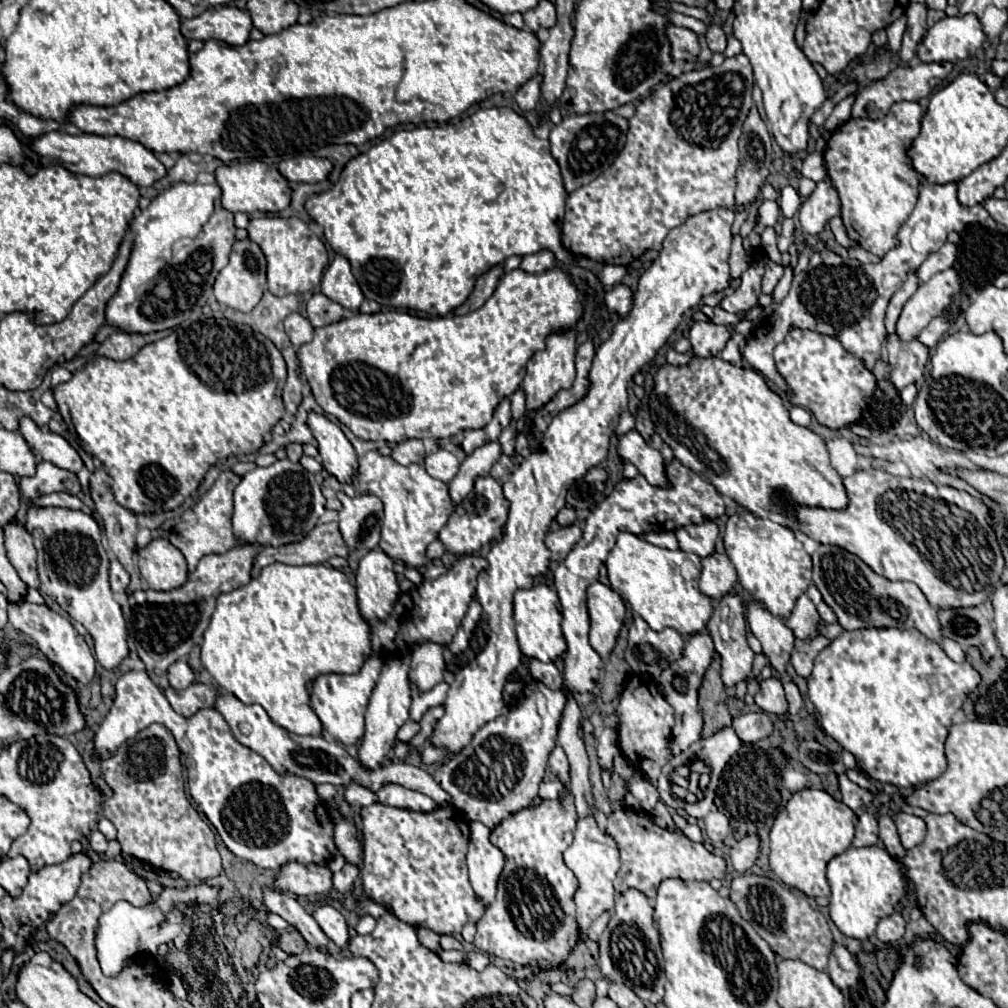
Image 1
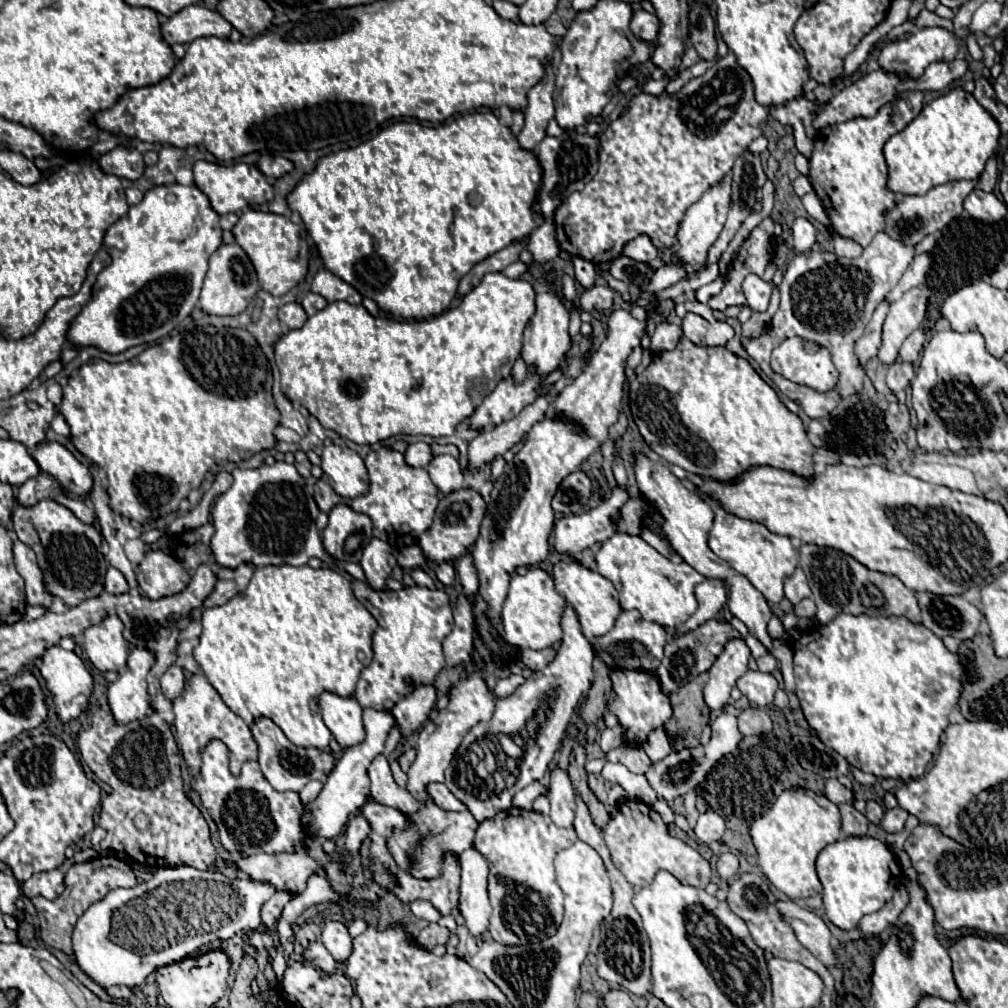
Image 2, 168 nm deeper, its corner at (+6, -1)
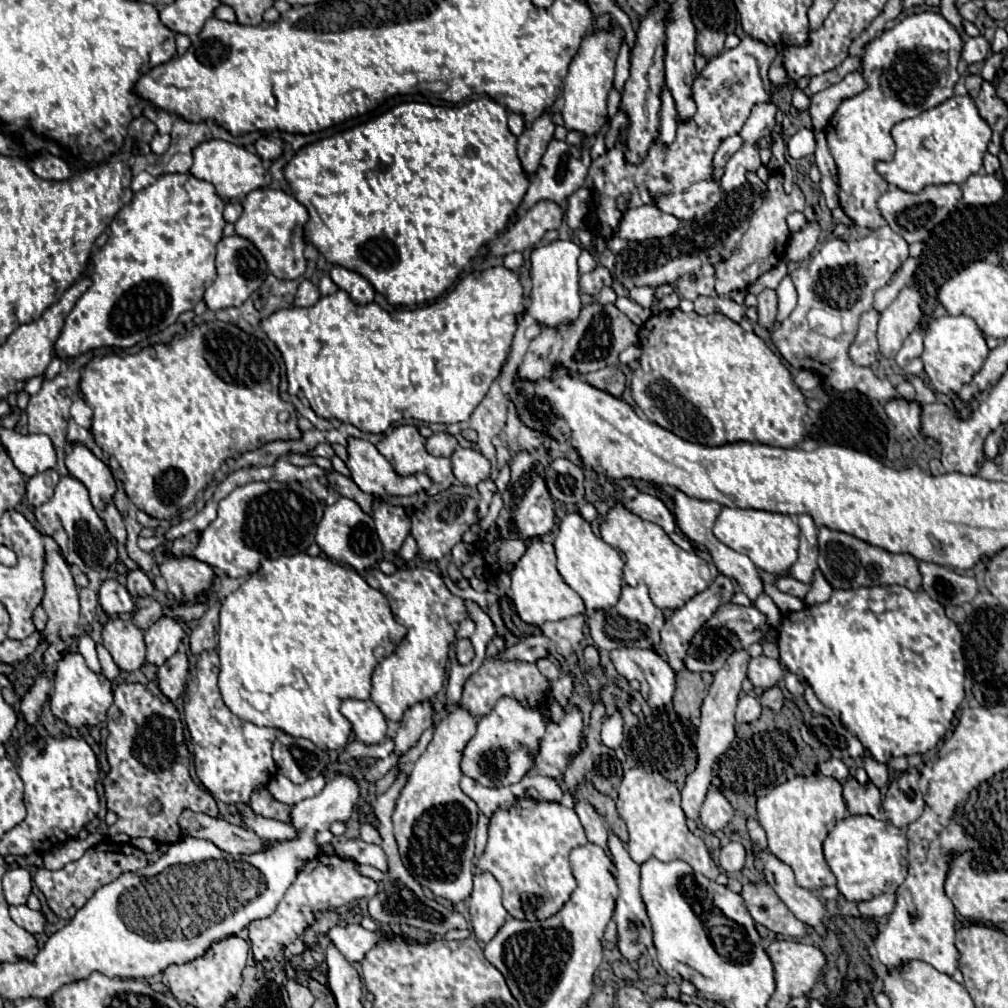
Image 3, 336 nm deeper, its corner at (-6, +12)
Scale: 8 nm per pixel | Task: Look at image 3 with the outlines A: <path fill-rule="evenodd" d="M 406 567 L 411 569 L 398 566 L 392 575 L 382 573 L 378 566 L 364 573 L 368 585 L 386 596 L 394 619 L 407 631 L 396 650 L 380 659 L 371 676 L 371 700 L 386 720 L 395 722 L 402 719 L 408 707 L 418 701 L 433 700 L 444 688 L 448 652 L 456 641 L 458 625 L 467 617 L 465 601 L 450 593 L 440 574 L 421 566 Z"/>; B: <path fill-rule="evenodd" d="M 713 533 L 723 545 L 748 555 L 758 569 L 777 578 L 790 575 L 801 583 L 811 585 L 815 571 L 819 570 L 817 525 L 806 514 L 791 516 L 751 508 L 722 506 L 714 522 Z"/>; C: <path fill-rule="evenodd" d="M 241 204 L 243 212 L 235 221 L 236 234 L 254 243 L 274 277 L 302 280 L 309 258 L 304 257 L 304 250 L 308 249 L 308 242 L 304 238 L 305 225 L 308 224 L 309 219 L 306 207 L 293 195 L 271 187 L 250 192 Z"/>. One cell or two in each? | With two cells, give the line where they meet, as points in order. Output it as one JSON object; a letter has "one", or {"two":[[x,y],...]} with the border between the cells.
{"A":"one","B":{"two":[[795,516],[799,527],[798,546],[796,558],[789,568],[789,574]]},"C":"one"}

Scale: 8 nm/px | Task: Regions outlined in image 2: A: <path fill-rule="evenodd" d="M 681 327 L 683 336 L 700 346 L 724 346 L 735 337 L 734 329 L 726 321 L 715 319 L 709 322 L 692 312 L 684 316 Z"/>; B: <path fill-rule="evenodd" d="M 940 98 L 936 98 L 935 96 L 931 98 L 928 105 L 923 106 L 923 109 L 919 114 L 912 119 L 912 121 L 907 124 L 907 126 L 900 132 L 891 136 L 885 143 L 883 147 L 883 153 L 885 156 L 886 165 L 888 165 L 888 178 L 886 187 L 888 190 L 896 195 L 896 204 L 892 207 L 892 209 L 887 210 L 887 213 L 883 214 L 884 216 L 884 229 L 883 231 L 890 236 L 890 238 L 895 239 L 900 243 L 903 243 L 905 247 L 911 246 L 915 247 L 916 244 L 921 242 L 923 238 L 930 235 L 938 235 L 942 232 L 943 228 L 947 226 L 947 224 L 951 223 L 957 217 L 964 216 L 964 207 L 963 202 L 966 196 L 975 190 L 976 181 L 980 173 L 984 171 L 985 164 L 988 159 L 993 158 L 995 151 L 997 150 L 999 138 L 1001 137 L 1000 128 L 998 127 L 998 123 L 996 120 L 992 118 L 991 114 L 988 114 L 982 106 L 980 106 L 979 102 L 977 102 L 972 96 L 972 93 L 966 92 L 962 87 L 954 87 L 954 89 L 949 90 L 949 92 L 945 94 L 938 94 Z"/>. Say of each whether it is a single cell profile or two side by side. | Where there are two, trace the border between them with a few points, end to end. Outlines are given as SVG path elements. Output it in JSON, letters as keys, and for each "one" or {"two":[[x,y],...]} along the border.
{"A":"one","B":{"two":[[976,180],[960,179],[947,181],[932,187],[922,194],[898,194],[896,196]]}}

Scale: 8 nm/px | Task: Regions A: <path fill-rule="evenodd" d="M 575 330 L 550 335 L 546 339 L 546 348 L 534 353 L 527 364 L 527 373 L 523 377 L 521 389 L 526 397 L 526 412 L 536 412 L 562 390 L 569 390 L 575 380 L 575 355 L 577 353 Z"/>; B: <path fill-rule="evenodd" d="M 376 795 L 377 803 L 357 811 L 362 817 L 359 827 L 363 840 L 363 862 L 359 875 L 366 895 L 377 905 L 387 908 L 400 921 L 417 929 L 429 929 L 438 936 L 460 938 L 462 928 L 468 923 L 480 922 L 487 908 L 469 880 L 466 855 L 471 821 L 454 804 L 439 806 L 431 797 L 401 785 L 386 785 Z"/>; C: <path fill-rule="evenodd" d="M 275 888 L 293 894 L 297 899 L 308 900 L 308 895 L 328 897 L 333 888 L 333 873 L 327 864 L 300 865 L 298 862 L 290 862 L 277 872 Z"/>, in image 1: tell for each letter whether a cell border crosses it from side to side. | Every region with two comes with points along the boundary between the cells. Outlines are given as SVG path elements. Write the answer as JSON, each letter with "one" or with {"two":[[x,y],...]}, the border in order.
{"A":"one","B":{"two":[[377,802],[379,801],[392,807],[409,808],[419,811],[429,811],[438,806]]},"C":"one"}

